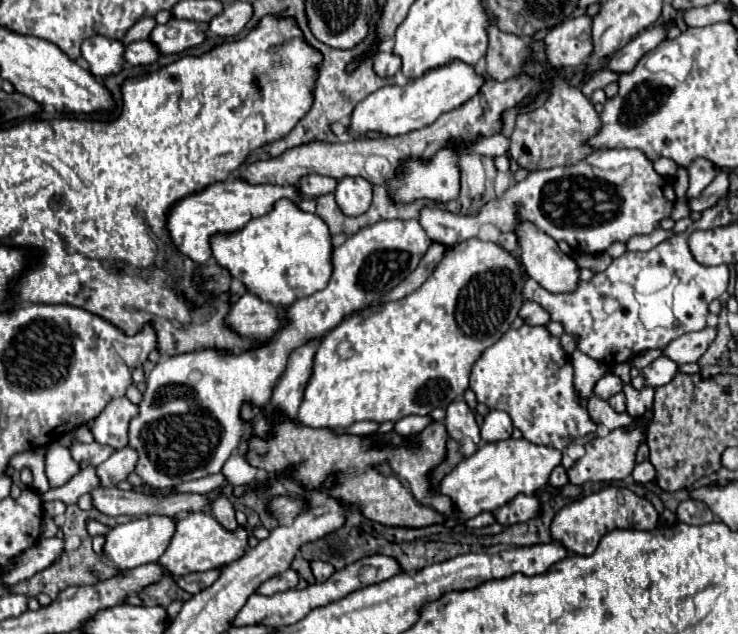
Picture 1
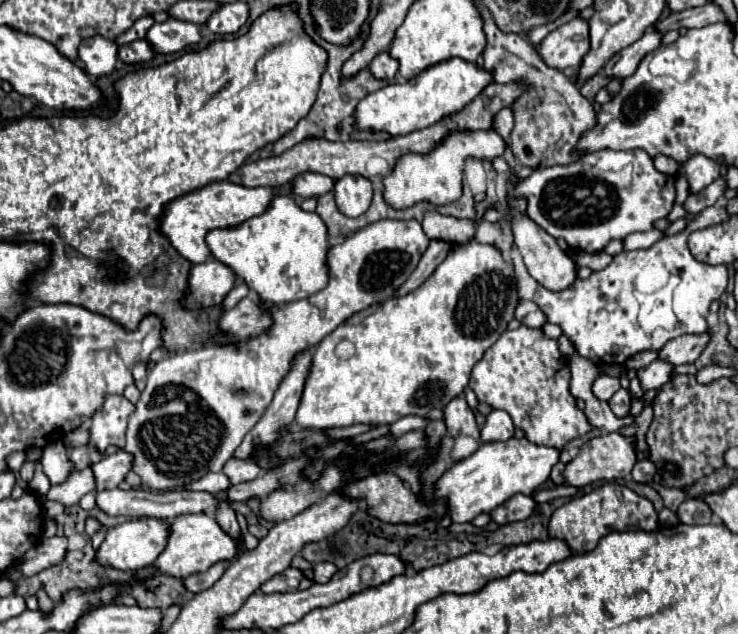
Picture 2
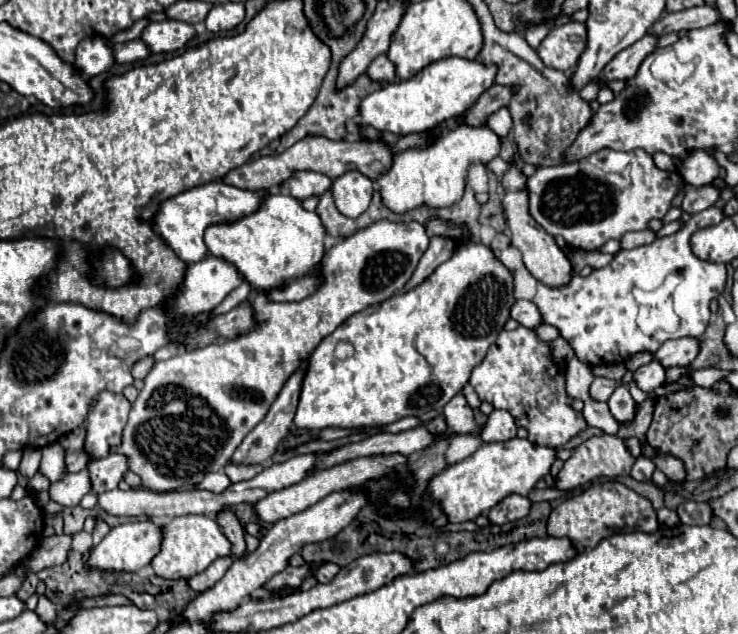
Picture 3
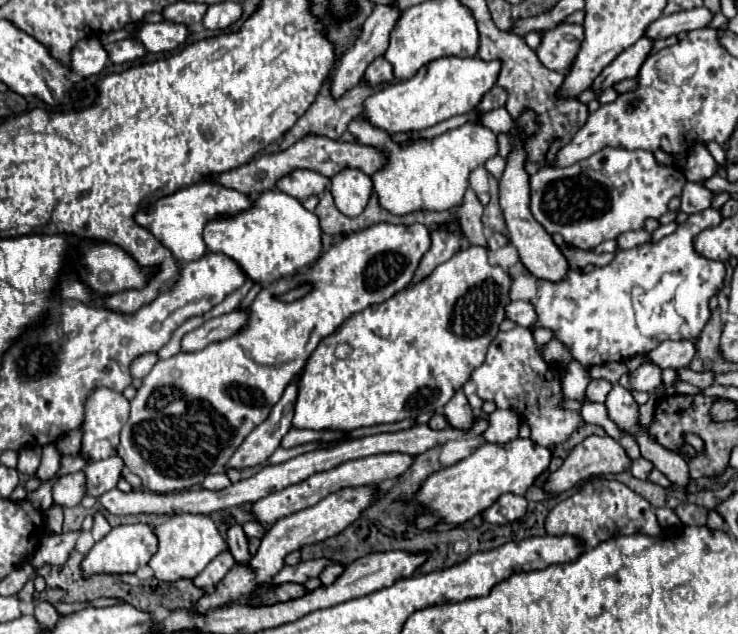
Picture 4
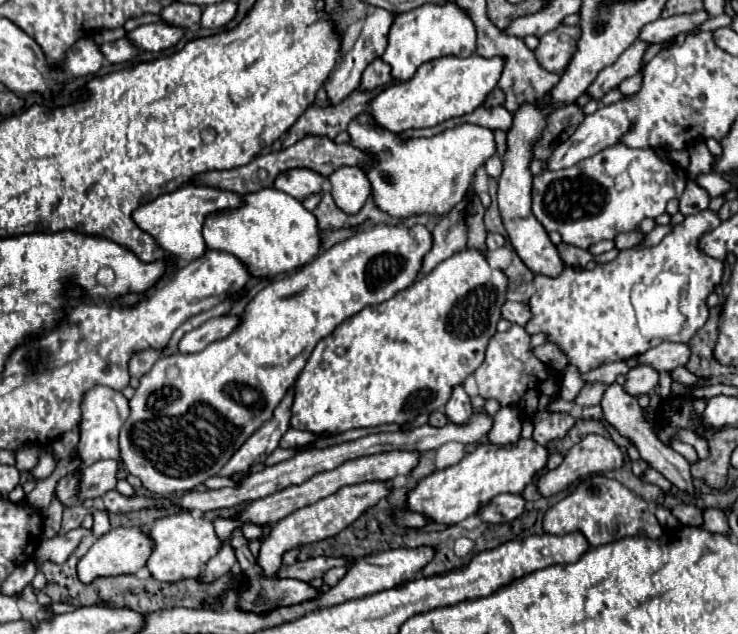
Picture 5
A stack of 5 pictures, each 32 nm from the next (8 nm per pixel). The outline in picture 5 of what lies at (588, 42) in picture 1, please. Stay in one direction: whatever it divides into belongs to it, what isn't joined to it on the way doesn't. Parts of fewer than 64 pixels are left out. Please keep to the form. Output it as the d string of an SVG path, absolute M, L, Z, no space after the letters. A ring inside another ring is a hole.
M560 24L556 30L546 32L540 38L540 44L534 52L540 66L550 72L562 74L576 52L580 34L582 34L580 26L564 26L564 24Z

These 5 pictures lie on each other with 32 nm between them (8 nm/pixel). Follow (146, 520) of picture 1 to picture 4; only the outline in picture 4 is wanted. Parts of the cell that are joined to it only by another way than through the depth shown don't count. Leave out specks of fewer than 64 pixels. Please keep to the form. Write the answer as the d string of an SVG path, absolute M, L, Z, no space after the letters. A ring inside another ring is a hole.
M124 524L112 528L100 542L92 546L88 556L82 562L82 572L84 576L90 574L124 574L124 572L136 572L138 568L146 566L150 558L158 550L158 536L154 534L154 526L150 524Z

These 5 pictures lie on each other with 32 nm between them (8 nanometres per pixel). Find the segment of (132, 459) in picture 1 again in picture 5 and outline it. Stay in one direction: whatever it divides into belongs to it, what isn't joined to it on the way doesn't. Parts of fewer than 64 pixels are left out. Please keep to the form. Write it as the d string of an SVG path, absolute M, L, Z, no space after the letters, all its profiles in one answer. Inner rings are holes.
M98 460L82 470L80 480L80 500L104 496L108 490L116 488L118 482L118 460Z

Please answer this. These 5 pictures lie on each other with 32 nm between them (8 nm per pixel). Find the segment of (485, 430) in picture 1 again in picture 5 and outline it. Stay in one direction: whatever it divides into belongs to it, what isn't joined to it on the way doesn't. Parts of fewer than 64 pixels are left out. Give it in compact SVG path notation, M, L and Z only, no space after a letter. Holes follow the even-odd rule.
M508 406L492 416L492 428L486 434L486 438L492 444L512 444L520 438L520 428L522 414L514 406Z

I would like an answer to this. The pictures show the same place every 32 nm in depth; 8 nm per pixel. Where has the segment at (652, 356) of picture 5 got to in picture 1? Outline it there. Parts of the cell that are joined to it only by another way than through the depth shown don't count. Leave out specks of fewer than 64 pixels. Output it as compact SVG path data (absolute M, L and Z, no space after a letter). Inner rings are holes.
M706 326L700 332L690 332L690 334L682 334L680 338L676 338L674 342L670 342L664 348L664 354L668 358L678 360L680 364L686 362L696 362L700 360L700 356L708 350L708 346L712 344L712 340L716 338L718 328L716 326Z

